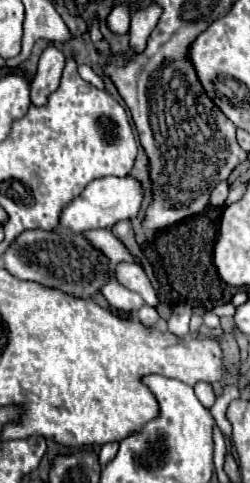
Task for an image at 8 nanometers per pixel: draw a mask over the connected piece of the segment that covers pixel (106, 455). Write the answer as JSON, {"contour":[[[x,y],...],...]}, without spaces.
{"contour":[[[110,441],[108,445],[104,443],[104,447],[100,449],[100,465],[104,467],[116,455],[116,451],[118,451],[118,443],[116,441]]]}

